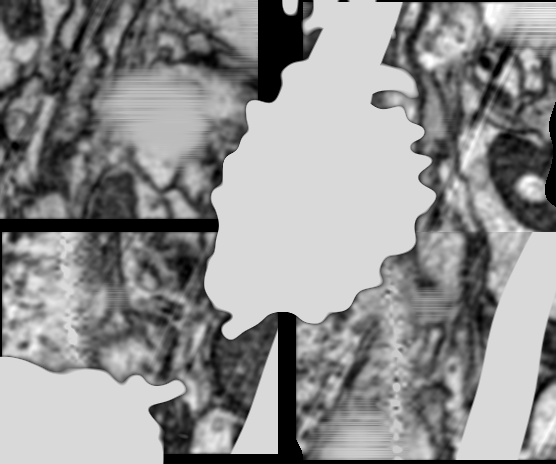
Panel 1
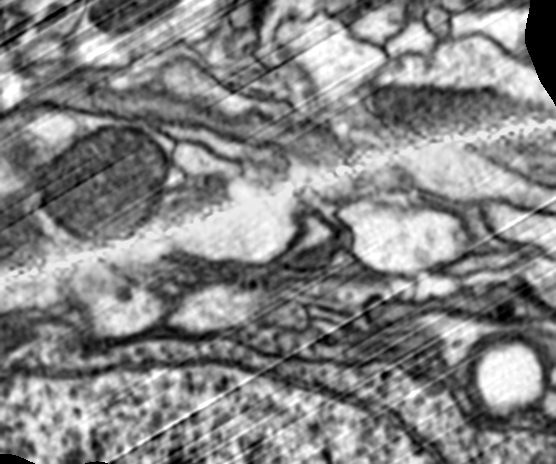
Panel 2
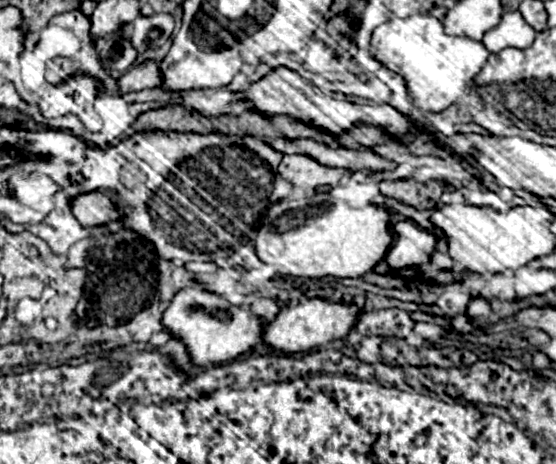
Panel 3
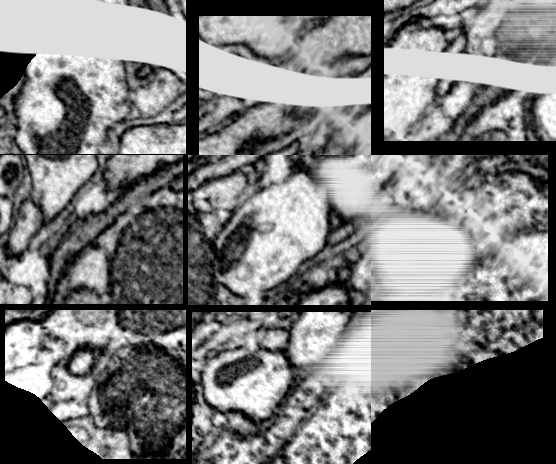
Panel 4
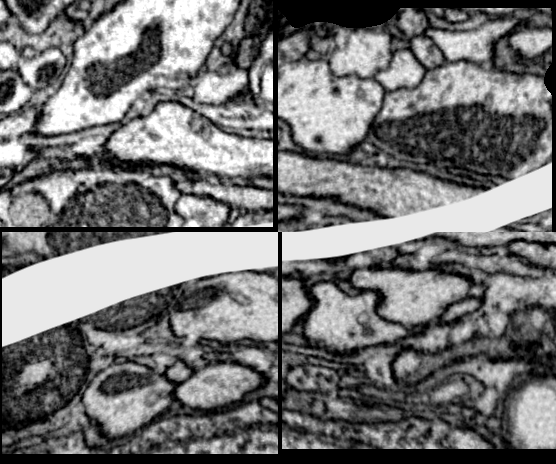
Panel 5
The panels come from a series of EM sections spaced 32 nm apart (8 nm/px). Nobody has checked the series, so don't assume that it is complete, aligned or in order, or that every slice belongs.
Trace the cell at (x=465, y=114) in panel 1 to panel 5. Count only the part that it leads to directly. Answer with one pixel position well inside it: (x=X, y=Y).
(x=13, y=127)

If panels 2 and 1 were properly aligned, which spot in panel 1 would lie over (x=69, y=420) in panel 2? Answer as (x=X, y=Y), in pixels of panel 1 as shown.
(x=14, y=337)

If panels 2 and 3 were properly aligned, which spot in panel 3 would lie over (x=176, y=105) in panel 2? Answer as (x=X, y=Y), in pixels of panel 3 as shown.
(x=280, y=117)

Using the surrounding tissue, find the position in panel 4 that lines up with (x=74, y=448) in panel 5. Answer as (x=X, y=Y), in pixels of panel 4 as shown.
(x=229, y=450)

